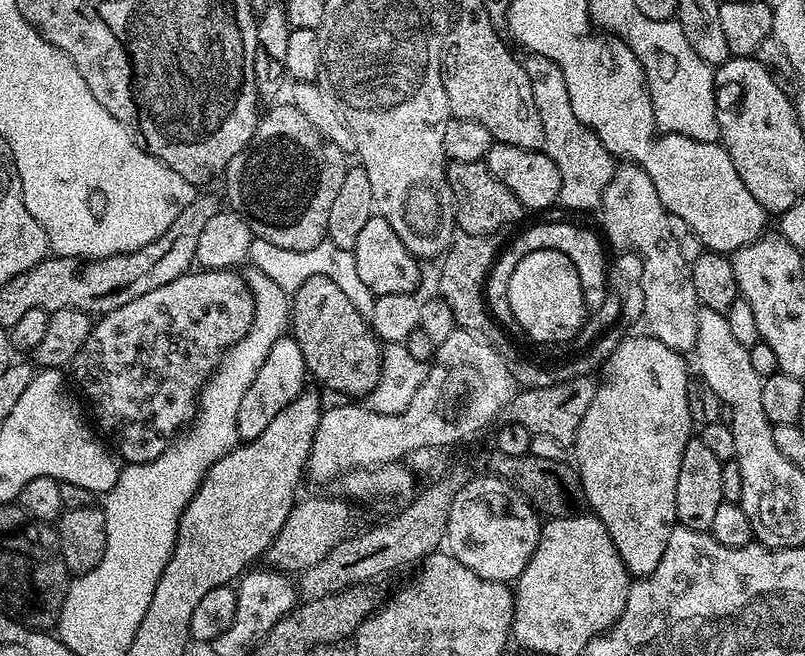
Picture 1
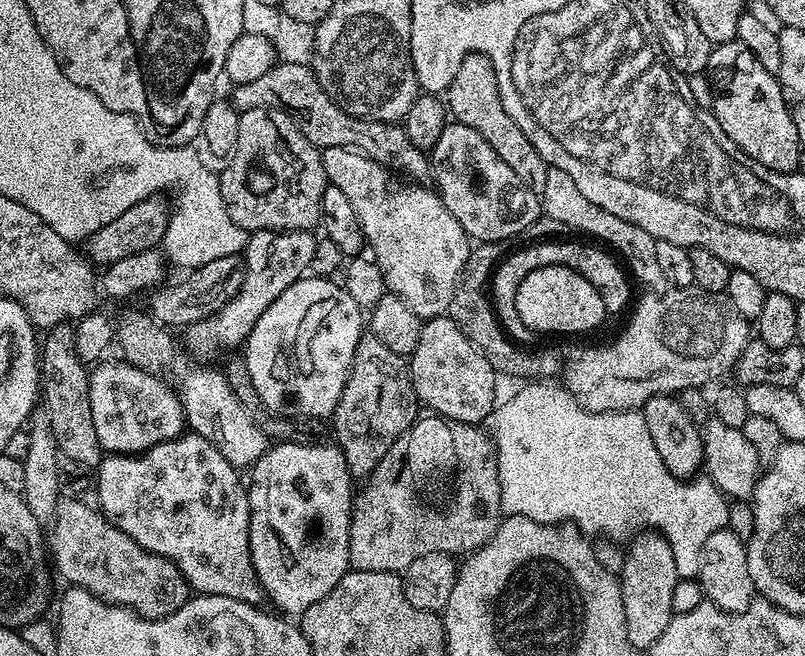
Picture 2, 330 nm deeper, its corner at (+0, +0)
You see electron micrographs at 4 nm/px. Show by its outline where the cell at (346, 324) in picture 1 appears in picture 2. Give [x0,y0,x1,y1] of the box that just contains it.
[330,335,418,478]

